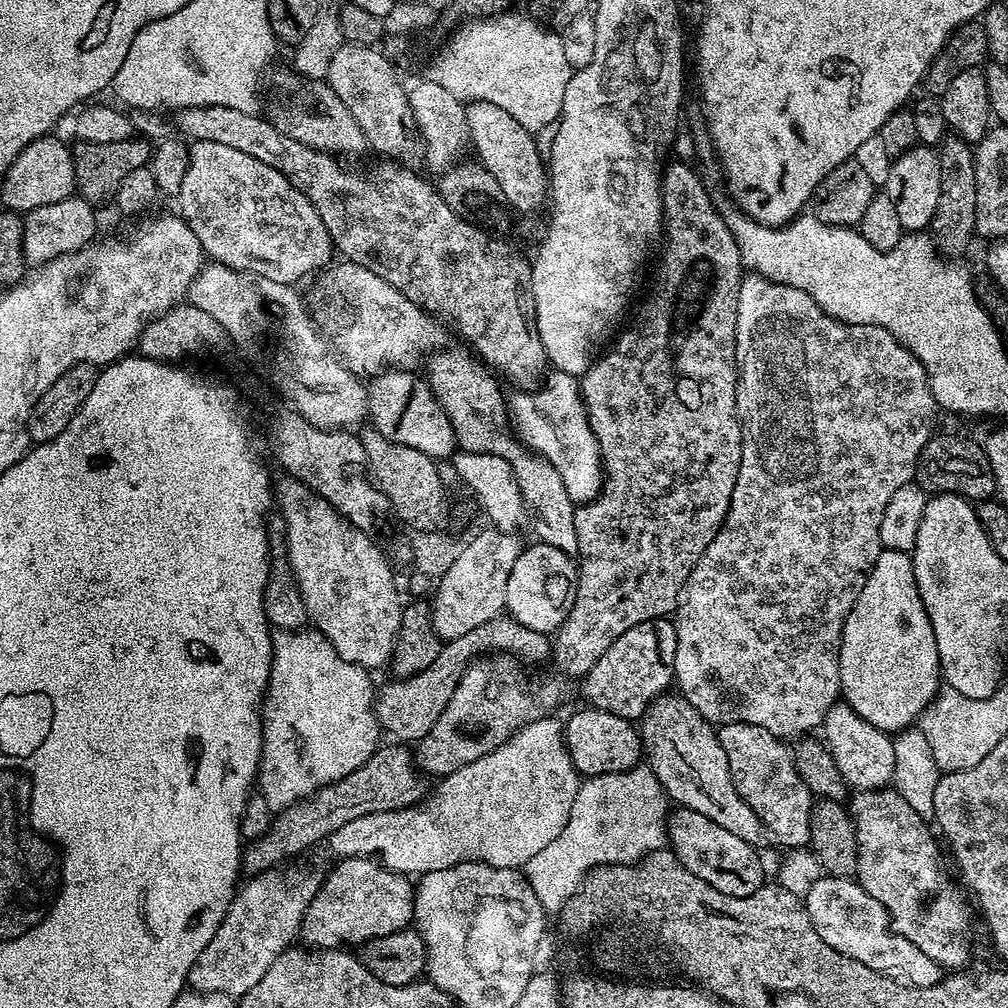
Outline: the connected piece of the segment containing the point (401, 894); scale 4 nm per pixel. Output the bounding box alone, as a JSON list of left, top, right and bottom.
[299,856,414,950]

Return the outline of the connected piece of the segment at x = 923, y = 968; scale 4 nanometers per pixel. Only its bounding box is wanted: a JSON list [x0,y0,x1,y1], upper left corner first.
[802,875,941,988]

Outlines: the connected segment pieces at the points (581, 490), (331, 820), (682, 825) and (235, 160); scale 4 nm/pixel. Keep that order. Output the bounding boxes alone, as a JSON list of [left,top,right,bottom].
[[506,370,602,506],[242,742,426,874],[666,807,766,898],[178,141,333,285]]

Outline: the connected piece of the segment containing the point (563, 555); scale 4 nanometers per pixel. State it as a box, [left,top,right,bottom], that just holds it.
[504,544,578,634]

